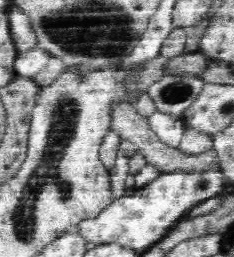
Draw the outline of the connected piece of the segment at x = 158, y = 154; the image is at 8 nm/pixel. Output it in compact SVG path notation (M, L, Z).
M117 101L111 106L111 120L112 131L115 131L122 140L127 140L135 144L138 151L142 154L146 160L146 164L152 164L155 168L158 168L163 173L170 173L175 171L195 171L200 173L210 166L218 166L217 153L214 149L207 150L207 152L201 152L201 154L188 154L183 151L173 148L169 144L165 144L156 134L151 130L148 118L140 116L135 106L127 104L122 101Z

